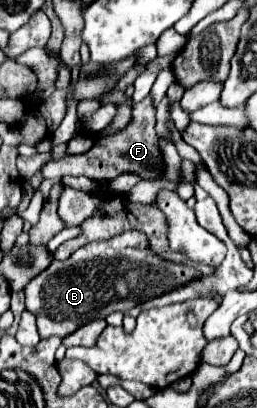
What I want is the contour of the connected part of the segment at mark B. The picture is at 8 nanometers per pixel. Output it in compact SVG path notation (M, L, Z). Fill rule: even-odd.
M129 229L127 233L119 233L117 237L111 237L107 241L93 241L81 249L77 249L69 259L65 261L53 261L45 273L37 275L27 287L25 287L25 303L27 303L27 311L35 315L37 319L37 329L41 339L47 337L67 337L69 333L73 333L75 329L79 329L81 325L85 325L87 321L93 319L105 319L109 313L113 311L129 311L145 301L151 301L155 297L161 297L177 287L183 287L195 279L201 279L203 275L183 263L173 263L173 261L165 261L163 257L157 257L157 253L153 253L149 249L149 241L141 231Z

